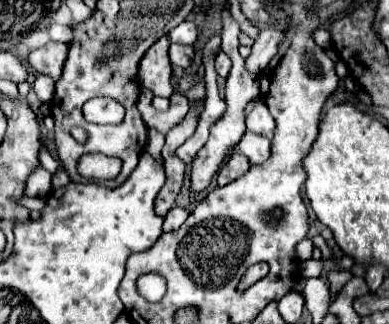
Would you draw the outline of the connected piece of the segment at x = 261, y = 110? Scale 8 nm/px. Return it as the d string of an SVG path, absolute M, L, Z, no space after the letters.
M254 98L252 102L254 102L254 108L246 116L246 128L250 132L254 132L254 134L262 134L262 136L272 138L272 134L274 134L274 118L268 112L268 106L260 98Z

